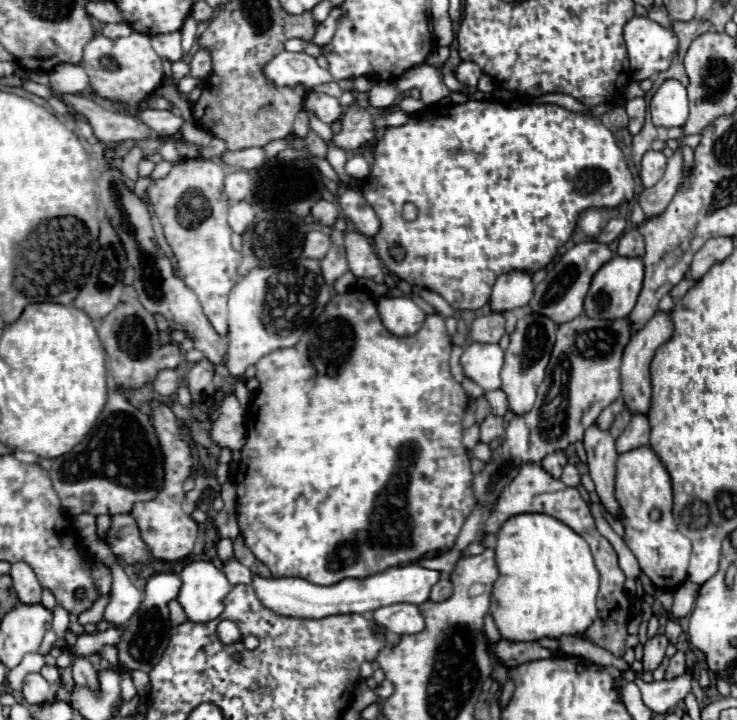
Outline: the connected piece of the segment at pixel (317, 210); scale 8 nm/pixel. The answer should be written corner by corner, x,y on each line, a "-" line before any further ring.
320,198
320,200
312,206
312,216
314,216
320,224
324,224
324,226
332,226
334,220
338,218
338,208
336,208
334,202
328,202
328,200

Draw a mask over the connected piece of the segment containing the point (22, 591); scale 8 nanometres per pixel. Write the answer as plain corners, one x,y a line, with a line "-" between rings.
14,562
10,576
14,580
14,590
18,592
20,602
26,604
36,604
40,602
40,594
42,594
42,586
36,580
36,574
32,572
32,568
24,562

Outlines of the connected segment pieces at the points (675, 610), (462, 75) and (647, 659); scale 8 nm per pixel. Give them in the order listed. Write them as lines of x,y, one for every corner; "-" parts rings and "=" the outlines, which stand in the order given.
686,580
676,592
674,592
674,604
672,604
672,618
680,620
684,616
688,616
694,608
694,600
698,594
698,584
692,584
690,580
=
462,62
458,68
456,68
456,78
464,84
470,84
470,86
476,86
478,84
478,78
482,76
480,72
480,66
478,64
472,64
472,62
=
656,634
654,638
650,638
644,646
644,658
642,658
642,664
644,664
644,670
652,672
664,658
664,652
666,652
666,646
668,646
668,638
666,634

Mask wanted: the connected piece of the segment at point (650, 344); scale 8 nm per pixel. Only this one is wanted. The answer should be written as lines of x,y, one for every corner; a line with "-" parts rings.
658,310
656,316
652,316
652,320
648,320
648,324
644,328
640,328
638,332
634,332
634,336
630,338
628,346
624,348
624,358
622,358
622,398
626,402
626,408
634,414
646,414
650,408
650,362
656,354
656,348
660,348
666,340
670,340
674,332
674,324
672,324
672,314
670,312
662,312

